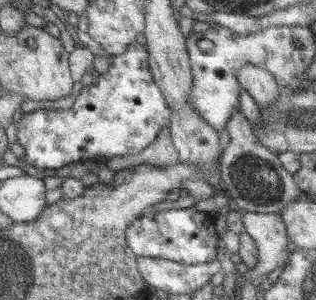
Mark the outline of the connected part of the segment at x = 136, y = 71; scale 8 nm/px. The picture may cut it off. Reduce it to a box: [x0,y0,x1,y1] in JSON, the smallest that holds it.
[18,41,171,173]

